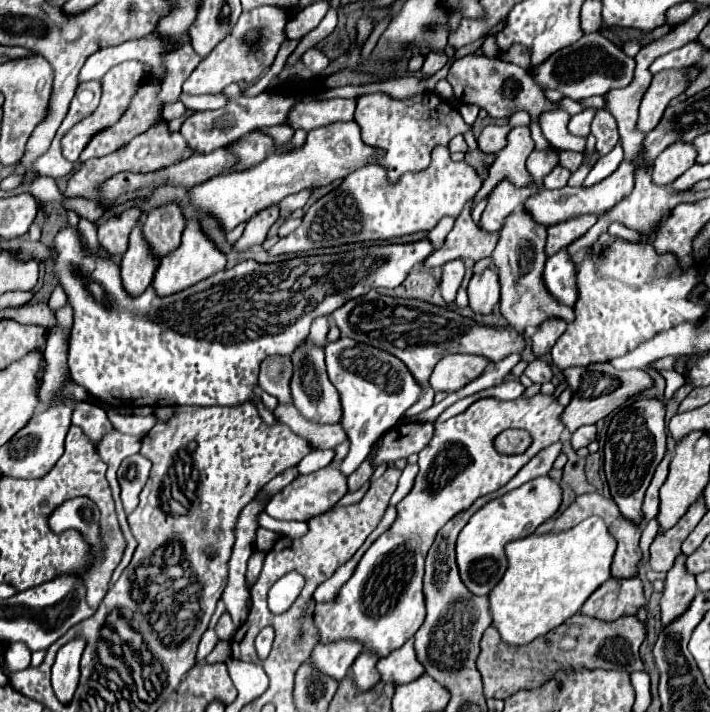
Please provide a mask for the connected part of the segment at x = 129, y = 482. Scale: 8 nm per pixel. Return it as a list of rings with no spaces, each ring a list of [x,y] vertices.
[[[134,454],[134,456],[128,456],[122,460],[120,468],[118,468],[118,482],[120,482],[120,488],[122,488],[122,504],[124,504],[124,510],[126,514],[132,514],[134,508],[138,506],[138,496],[148,480],[148,474],[150,474],[150,460],[140,456],[140,454]]]

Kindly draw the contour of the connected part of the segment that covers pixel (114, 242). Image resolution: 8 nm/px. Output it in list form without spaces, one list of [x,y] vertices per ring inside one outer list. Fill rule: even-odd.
[[[130,206],[124,212],[108,218],[104,224],[98,226],[100,246],[110,256],[124,254],[132,228],[138,226],[138,224],[144,224],[144,218],[146,218],[146,214],[142,212],[140,206]]]

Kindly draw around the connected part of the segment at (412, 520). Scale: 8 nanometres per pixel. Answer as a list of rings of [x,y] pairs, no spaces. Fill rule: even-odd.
[[[544,394],[510,402],[484,398],[446,422],[434,422],[434,438],[418,454],[420,472],[410,494],[396,504],[398,516],[394,524],[366,550],[338,596],[330,602],[316,604],[314,626],[320,632],[320,642],[356,640],[364,644],[364,650],[386,656],[410,640],[426,616],[422,594],[424,558],[438,530],[460,510],[468,508],[478,496],[494,492],[512,480],[542,448],[560,440],[564,430],[560,424],[562,410],[564,408],[554,396]],[[509,428],[530,432],[532,444],[526,452],[504,456],[494,450],[492,440]]]

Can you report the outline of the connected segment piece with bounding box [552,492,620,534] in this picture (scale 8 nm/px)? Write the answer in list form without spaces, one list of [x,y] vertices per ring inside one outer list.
[[[598,492],[580,494],[580,496],[576,496],[576,500],[554,520],[552,532],[558,534],[558,532],[562,532],[562,530],[570,530],[570,528],[574,528],[576,524],[580,524],[582,520],[586,520],[588,516],[601,517],[609,526],[620,516],[620,512],[614,500],[604,494],[598,494]]]

